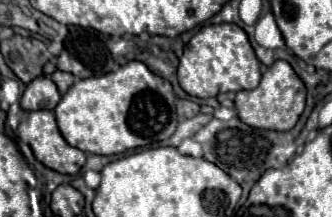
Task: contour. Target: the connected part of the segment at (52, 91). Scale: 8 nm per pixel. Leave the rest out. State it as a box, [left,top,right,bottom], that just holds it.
[19,75,61,111]

